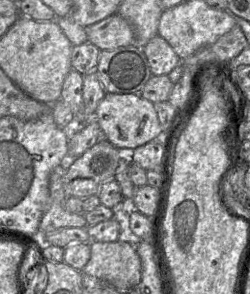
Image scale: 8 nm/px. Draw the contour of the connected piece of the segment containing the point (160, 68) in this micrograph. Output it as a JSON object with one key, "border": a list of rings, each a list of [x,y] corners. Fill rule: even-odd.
{"border":[[[159,34],[150,39],[143,47],[152,75],[168,75],[181,64],[181,59],[171,45]]]}

